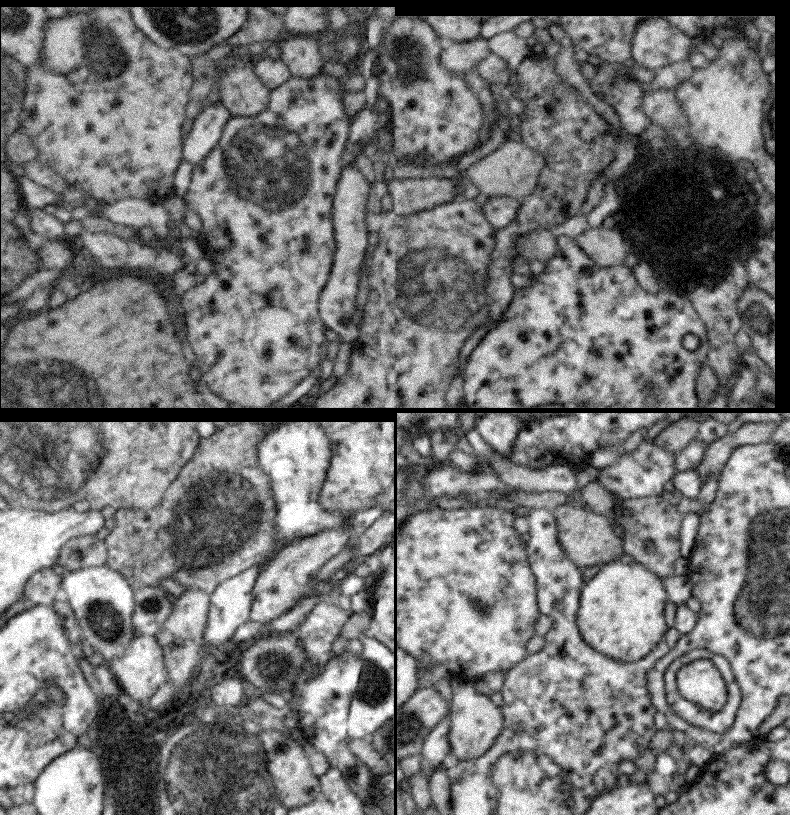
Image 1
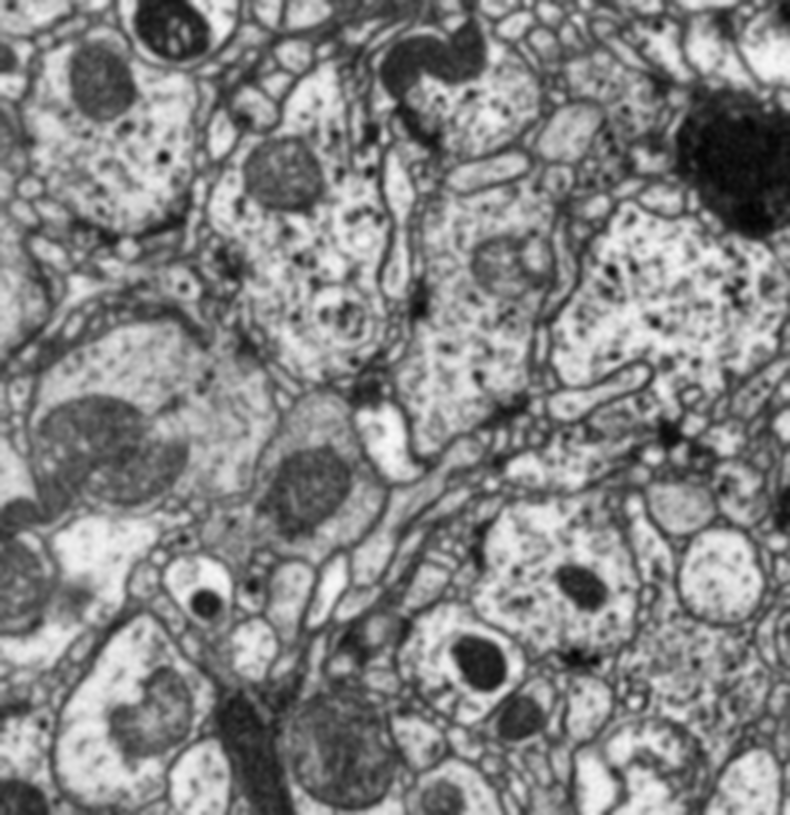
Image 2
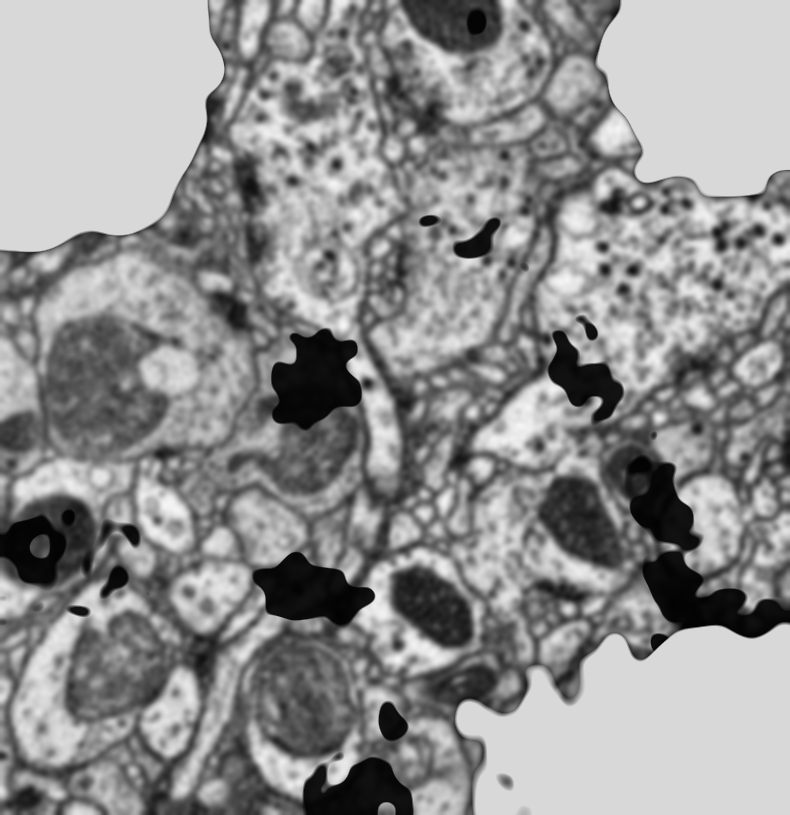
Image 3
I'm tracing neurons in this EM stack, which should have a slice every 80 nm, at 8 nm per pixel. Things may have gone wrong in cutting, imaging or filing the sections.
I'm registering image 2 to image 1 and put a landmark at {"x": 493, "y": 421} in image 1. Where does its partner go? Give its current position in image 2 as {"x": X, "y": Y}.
{"x": 567, "y": 400}

